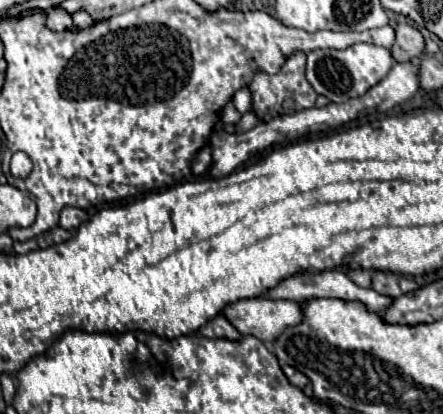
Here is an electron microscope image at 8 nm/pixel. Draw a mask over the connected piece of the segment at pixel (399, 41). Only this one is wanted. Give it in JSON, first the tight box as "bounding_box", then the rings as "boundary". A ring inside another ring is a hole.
{"bounding_box":[390,23,424,63],"boundary":[[[400,23],[396,27],[396,41],[394,41],[394,47],[390,49],[390,53],[400,63],[418,59],[424,53],[422,33],[416,27],[408,25],[408,23]]]}

